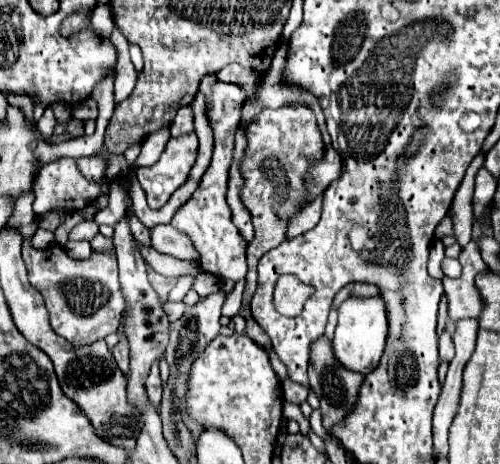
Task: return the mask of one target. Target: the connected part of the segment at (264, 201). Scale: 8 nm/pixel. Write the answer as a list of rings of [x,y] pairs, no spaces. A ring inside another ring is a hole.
[[[283,106],[277,110],[264,108],[247,128],[247,140],[249,146],[245,150],[245,160],[241,164],[241,172],[245,178],[241,200],[253,216],[255,238],[247,248],[249,272],[243,292],[245,310],[251,308],[251,296],[257,290],[259,258],[287,240],[289,220],[309,204],[305,200],[305,174],[313,164],[319,164],[325,156],[325,144],[317,128],[315,116],[309,116],[309,108],[305,106]]]

